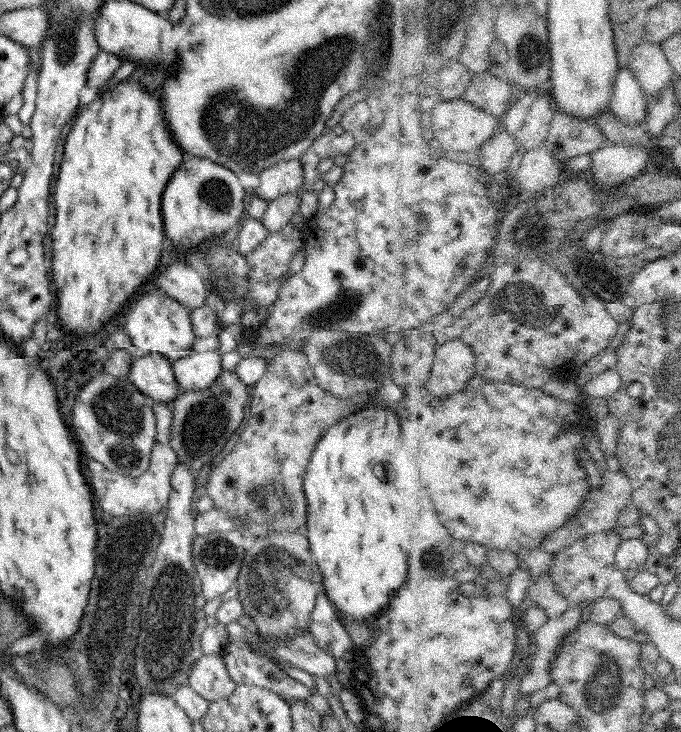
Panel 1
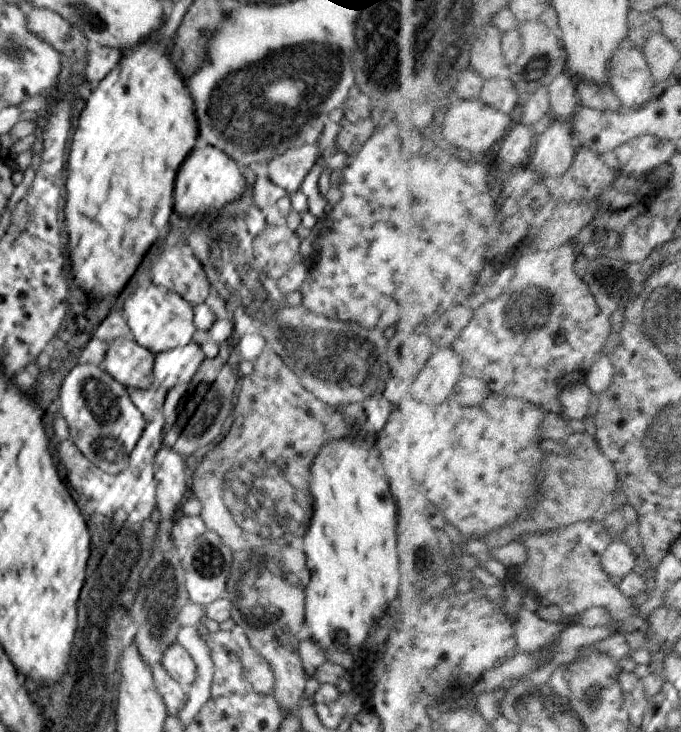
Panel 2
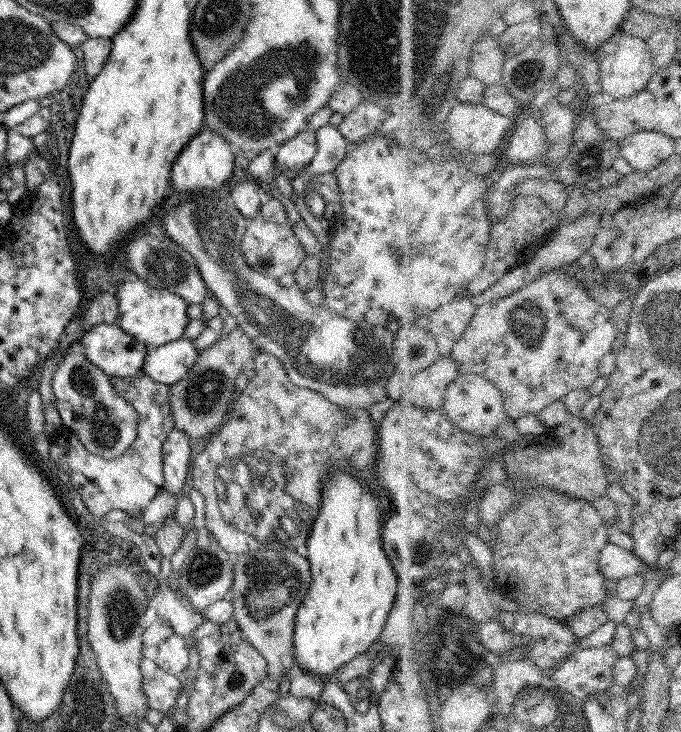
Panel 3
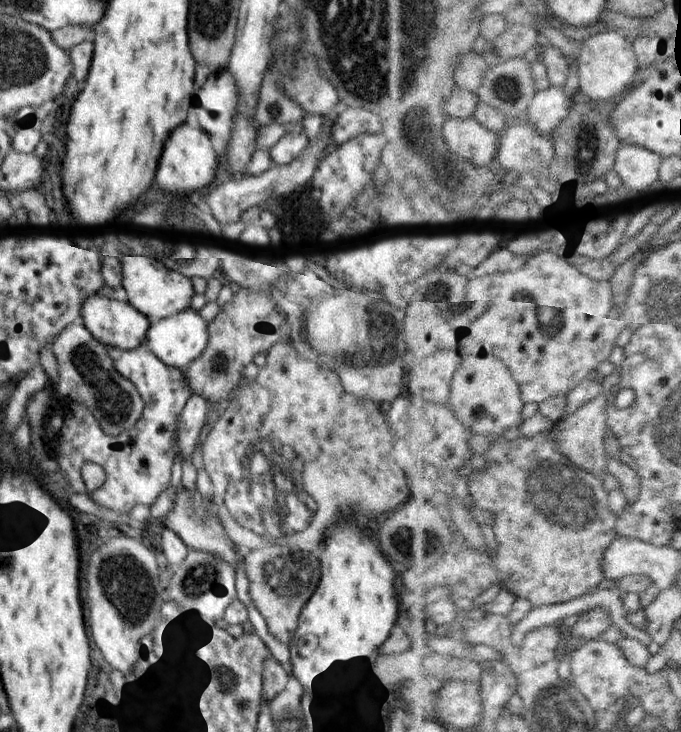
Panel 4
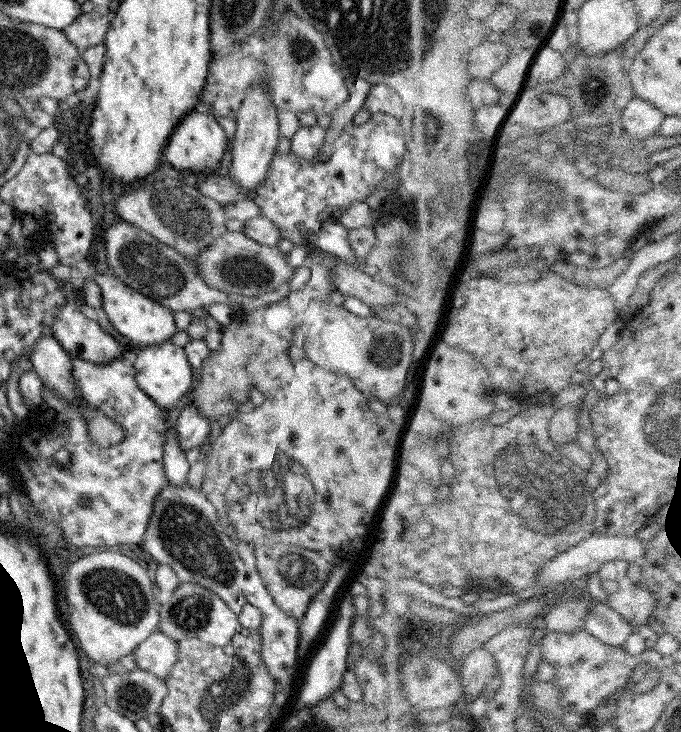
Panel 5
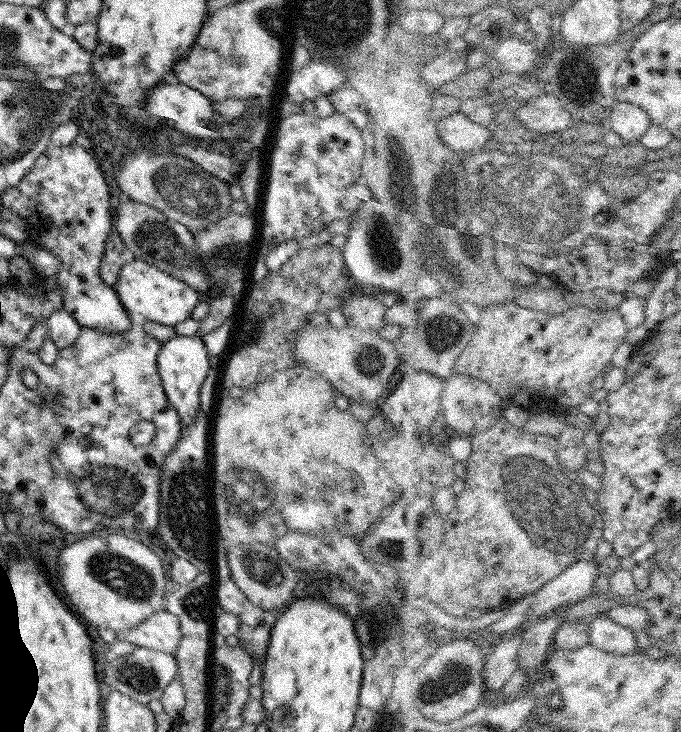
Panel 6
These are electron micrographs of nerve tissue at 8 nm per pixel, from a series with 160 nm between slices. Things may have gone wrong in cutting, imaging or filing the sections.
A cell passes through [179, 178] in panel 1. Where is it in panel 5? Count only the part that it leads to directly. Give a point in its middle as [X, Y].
[198, 146]

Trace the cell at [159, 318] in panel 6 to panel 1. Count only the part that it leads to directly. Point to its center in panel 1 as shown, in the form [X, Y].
[160, 327]

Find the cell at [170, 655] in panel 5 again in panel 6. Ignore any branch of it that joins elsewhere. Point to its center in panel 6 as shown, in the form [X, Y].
[161, 632]

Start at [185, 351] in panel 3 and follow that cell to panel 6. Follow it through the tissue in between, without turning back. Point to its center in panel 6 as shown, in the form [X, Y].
[184, 364]

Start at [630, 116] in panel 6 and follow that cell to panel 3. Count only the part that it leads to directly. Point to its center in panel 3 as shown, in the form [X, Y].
[646, 151]

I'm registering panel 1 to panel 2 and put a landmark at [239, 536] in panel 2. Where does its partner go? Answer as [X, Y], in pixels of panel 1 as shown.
[248, 535]

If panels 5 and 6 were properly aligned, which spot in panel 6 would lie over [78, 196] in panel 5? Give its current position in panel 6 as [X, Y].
[99, 186]

